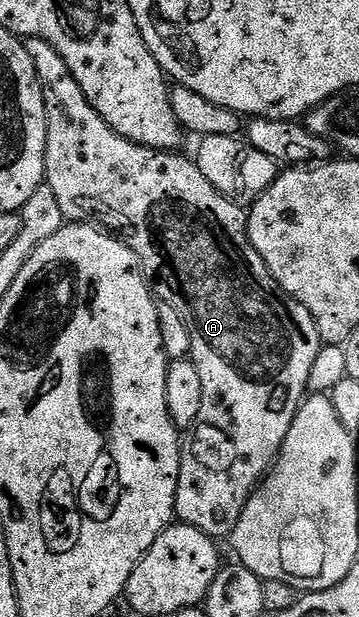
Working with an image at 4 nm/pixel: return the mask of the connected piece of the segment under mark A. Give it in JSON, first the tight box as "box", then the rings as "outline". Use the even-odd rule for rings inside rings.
{"box":[24,39,322,541],"outline":[[[38,39],[24,40],[25,48],[27,49],[27,57],[31,57],[31,65],[35,65],[35,73],[39,77],[39,85],[43,89],[43,101],[47,109],[47,149],[45,150],[45,183],[51,189],[51,193],[55,193],[55,201],[59,201],[59,209],[63,209],[66,220],[75,223],[89,223],[92,221],[94,224],[100,225],[105,229],[112,229],[114,232],[119,233],[120,238],[128,247],[133,250],[135,257],[141,263],[141,269],[145,273],[145,278],[149,280],[150,288],[158,300],[167,305],[171,305],[171,309],[176,309],[179,317],[183,317],[183,321],[187,321],[187,333],[191,333],[191,353],[189,358],[192,359],[195,369],[199,369],[199,382],[203,385],[203,405],[199,405],[199,417],[197,422],[191,428],[191,434],[188,436],[187,442],[184,444],[181,453],[181,468],[179,469],[179,485],[177,486],[177,496],[175,497],[175,515],[178,520],[187,525],[191,525],[195,529],[199,529],[210,539],[214,541],[222,541],[221,539],[228,540],[233,534],[235,525],[239,525],[239,517],[243,513],[243,509],[247,505],[247,501],[251,497],[251,493],[259,486],[262,479],[269,473],[270,467],[273,462],[277,460],[277,454],[281,452],[283,441],[287,437],[287,429],[291,429],[291,421],[295,421],[295,413],[301,407],[301,400],[306,398],[309,391],[309,378],[311,377],[311,369],[315,365],[315,361],[319,357],[322,349],[321,338],[319,337],[319,329],[317,323],[311,317],[311,313],[299,301],[295,301],[288,295],[288,293],[275,281],[275,277],[267,269],[267,265],[263,261],[263,257],[259,257],[259,253],[255,253],[255,245],[251,245],[249,240],[249,220],[246,212],[237,203],[232,203],[227,197],[223,197],[223,193],[219,193],[219,189],[215,189],[215,185],[211,185],[211,181],[207,181],[207,177],[203,177],[203,173],[197,168],[196,162],[192,158],[184,159],[181,153],[170,153],[167,151],[156,151],[150,147],[143,145],[135,145],[131,141],[127,141],[127,137],[119,137],[119,133],[115,133],[115,129],[111,129],[107,125],[107,121],[103,121],[103,117],[99,117],[99,113],[91,105],[91,101],[87,101],[87,97],[83,93],[83,89],[79,89],[79,81],[75,81],[75,77],[71,73],[71,69],[67,69],[67,65],[63,61],[63,57],[59,57],[59,53],[55,53],[55,49],[51,49],[51,45],[47,45],[47,41],[39,41]]]}

